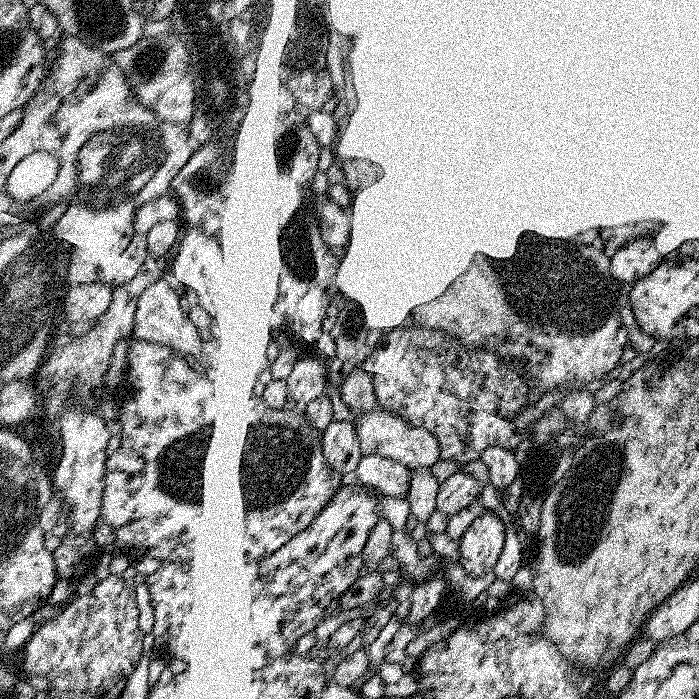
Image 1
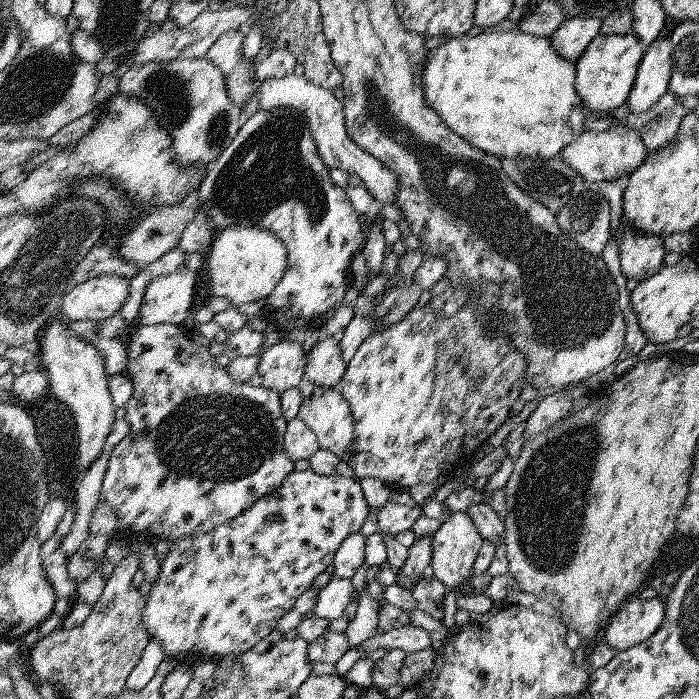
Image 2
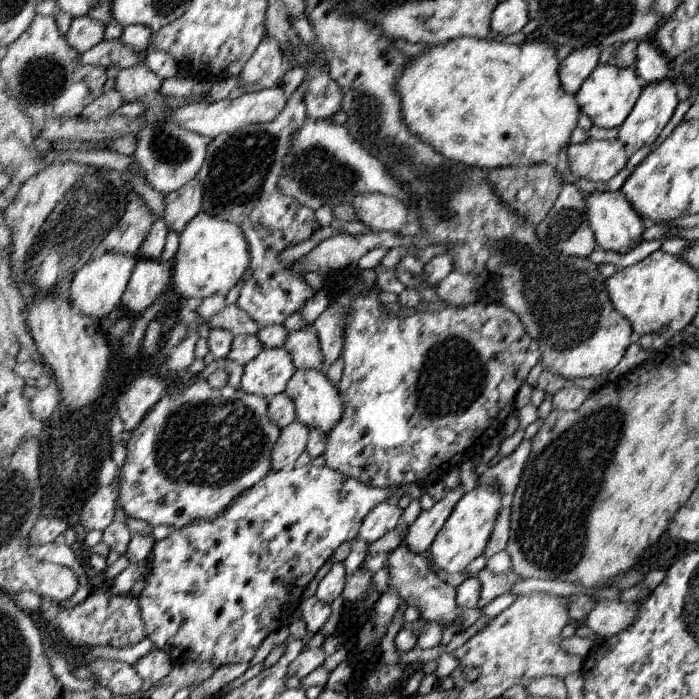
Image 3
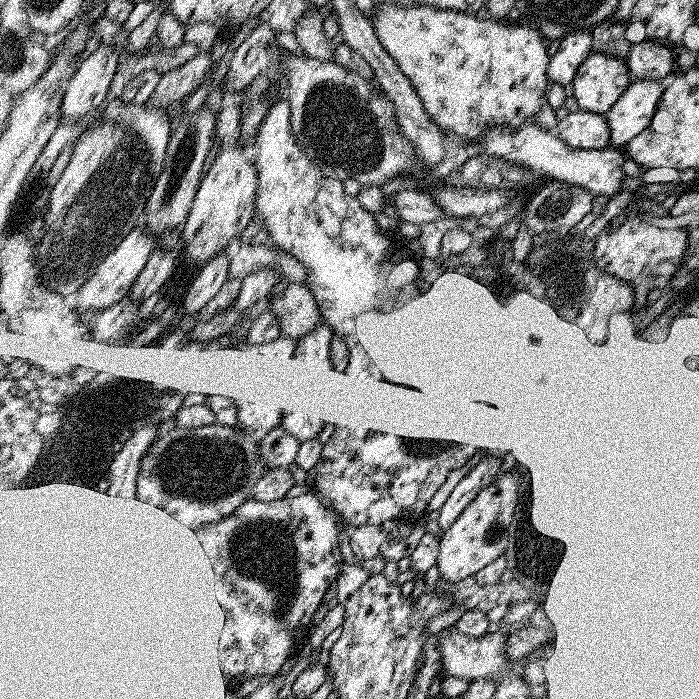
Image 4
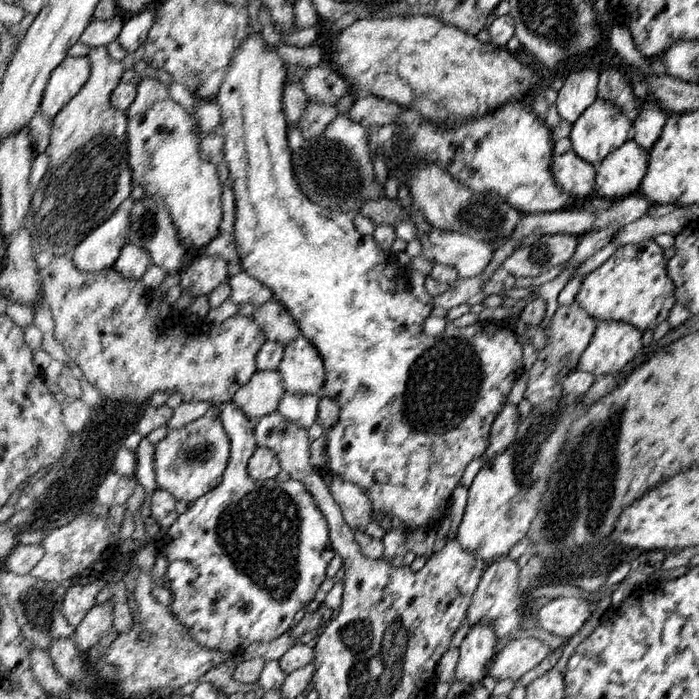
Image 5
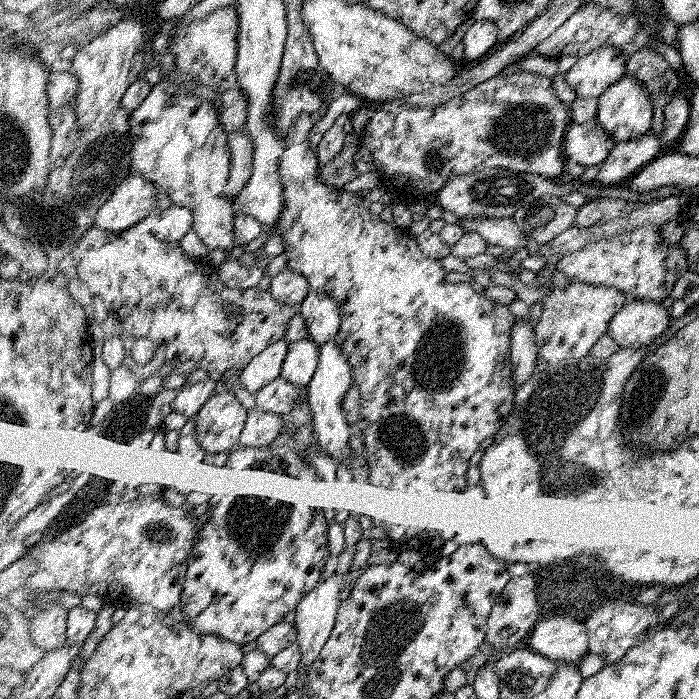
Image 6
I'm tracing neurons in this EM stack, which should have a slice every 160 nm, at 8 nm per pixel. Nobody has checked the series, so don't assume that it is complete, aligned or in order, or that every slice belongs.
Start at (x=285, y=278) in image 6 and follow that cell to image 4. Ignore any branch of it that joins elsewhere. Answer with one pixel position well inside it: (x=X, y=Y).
(x=298, y=311)

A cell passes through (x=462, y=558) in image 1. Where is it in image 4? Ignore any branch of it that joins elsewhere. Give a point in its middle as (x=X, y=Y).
(x=481, y=534)

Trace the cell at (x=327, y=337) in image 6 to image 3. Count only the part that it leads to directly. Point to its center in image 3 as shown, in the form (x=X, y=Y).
(x=319, y=405)

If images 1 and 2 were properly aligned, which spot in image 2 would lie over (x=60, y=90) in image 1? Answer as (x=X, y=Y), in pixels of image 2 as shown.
(x=91, y=117)

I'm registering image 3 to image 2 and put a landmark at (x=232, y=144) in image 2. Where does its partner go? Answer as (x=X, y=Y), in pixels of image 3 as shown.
(x=208, y=153)

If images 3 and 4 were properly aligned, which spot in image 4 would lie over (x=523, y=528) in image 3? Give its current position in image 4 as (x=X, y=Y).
(x=514, y=547)

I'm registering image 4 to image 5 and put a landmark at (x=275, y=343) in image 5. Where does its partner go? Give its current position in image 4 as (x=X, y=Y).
(x=282, y=317)

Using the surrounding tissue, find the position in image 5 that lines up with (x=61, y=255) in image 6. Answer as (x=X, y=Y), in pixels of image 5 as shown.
(x=50, y=280)

